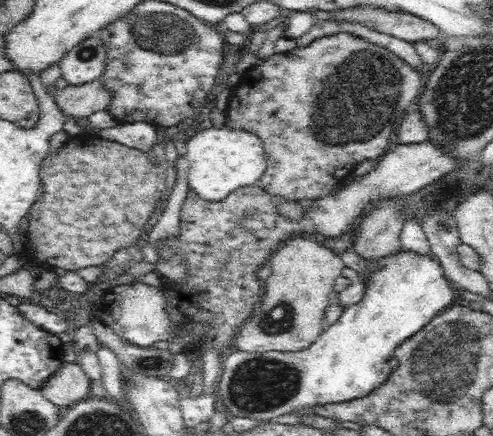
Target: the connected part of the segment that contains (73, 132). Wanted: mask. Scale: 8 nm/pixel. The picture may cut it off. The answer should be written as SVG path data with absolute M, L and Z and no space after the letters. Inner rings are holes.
M100 79L78 86L70 84L60 89L54 100L67 117L63 131L70 137L78 135L76 121L83 118L92 120L98 111L109 108L112 98L112 92L103 86Z

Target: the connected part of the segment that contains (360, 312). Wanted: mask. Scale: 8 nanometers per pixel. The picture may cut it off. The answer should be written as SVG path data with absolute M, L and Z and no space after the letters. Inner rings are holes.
M400 249L381 259L365 259L372 266L367 274L366 290L362 300L344 308L340 318L334 324L326 325L320 336L304 350L296 352L244 352L231 349L222 357L223 373L217 384L216 399L221 399L224 412L229 418L241 416L254 420L270 420L283 414L308 411L314 405L346 402L362 398L382 386L389 379L393 369L389 361L396 346L414 336L426 326L436 314L450 307L454 298L454 289L450 287L438 257L420 255L406 249Z

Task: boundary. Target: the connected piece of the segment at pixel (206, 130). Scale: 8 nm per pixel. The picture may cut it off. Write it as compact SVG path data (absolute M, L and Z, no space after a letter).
M209 124L201 127L188 140L188 184L204 200L224 200L226 196L244 188L258 184L260 176L267 168L263 142L254 132L231 130L228 126L213 128Z

